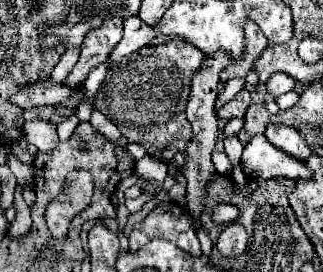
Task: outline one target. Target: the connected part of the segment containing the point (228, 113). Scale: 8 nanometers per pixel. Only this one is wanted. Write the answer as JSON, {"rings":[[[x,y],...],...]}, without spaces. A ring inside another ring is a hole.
{"rings":[[[243,89],[243,91],[239,91],[239,95],[235,97],[235,99],[231,99],[231,101],[227,101],[219,111],[217,111],[217,117],[219,119],[233,119],[233,117],[243,117],[245,115],[245,111],[247,111],[247,107],[249,107],[249,103],[251,103],[251,93],[247,91],[247,89]]]}

